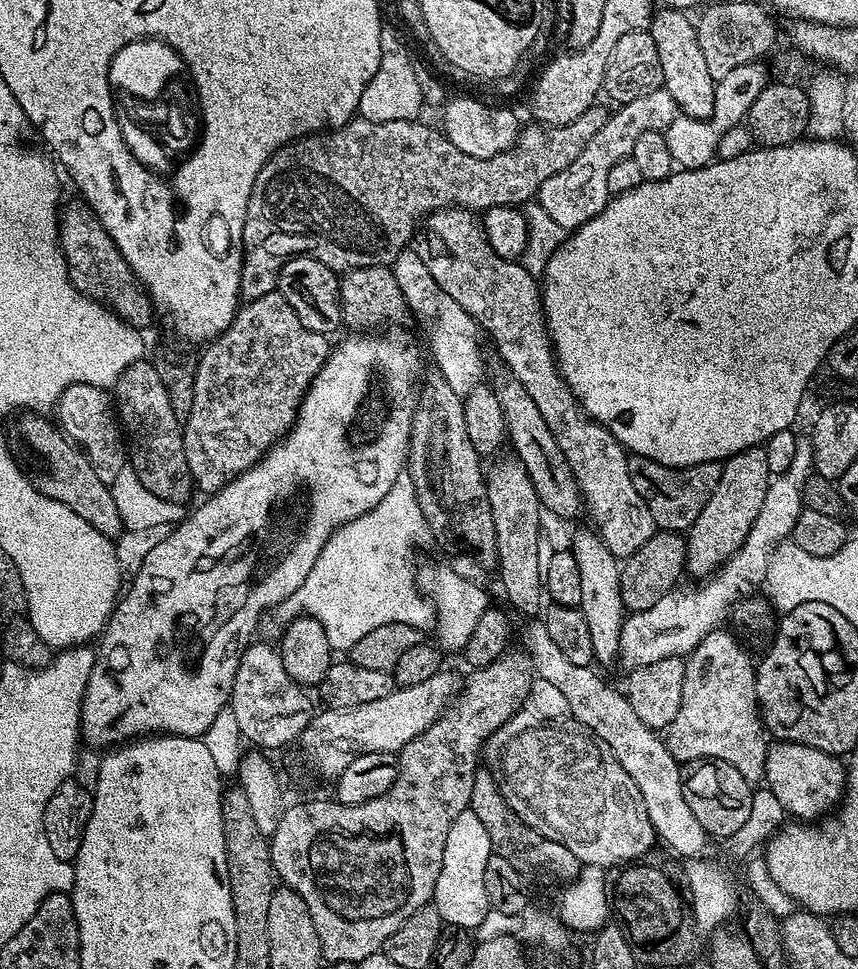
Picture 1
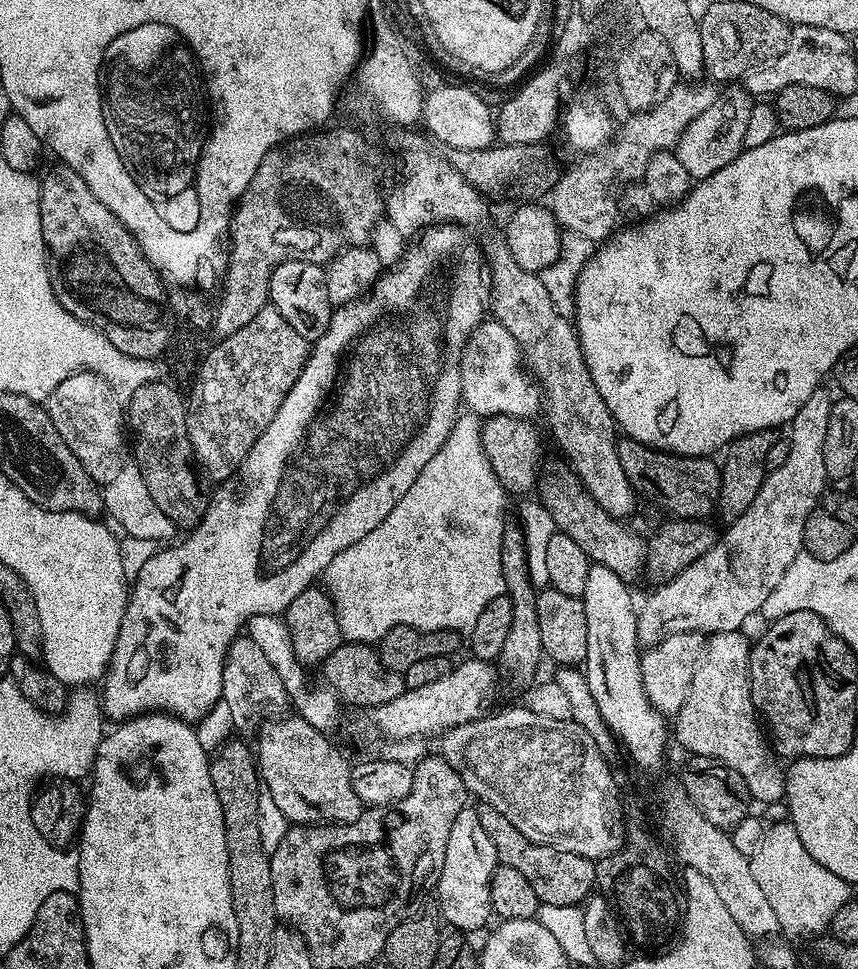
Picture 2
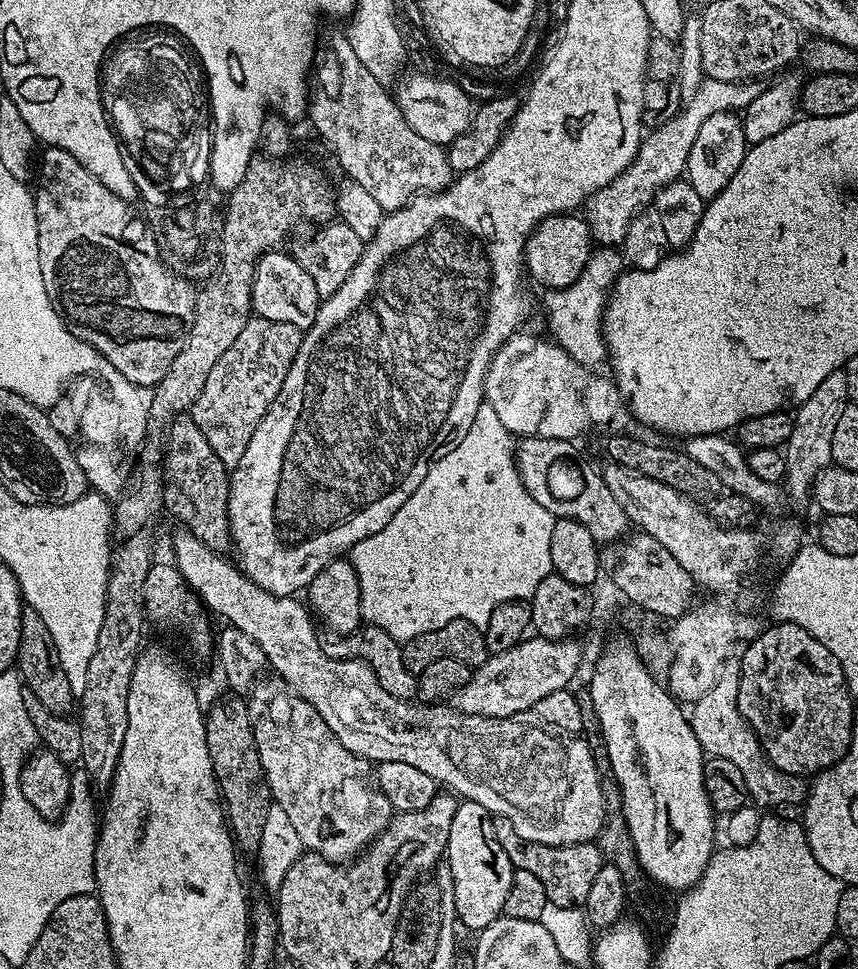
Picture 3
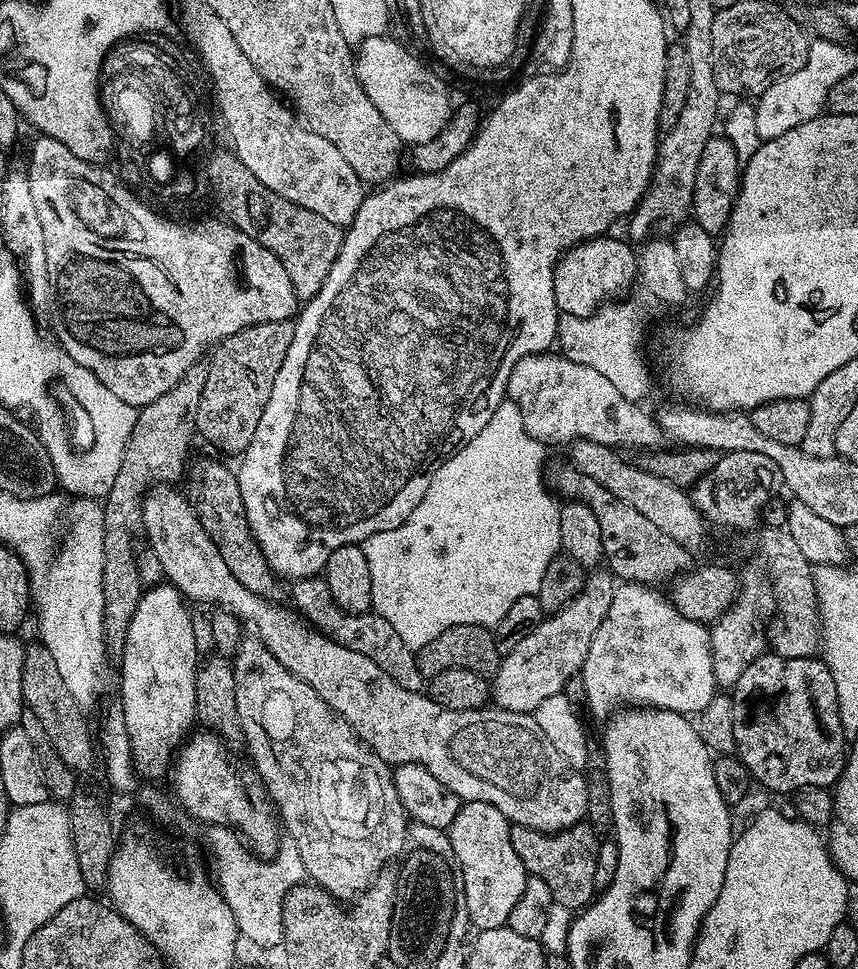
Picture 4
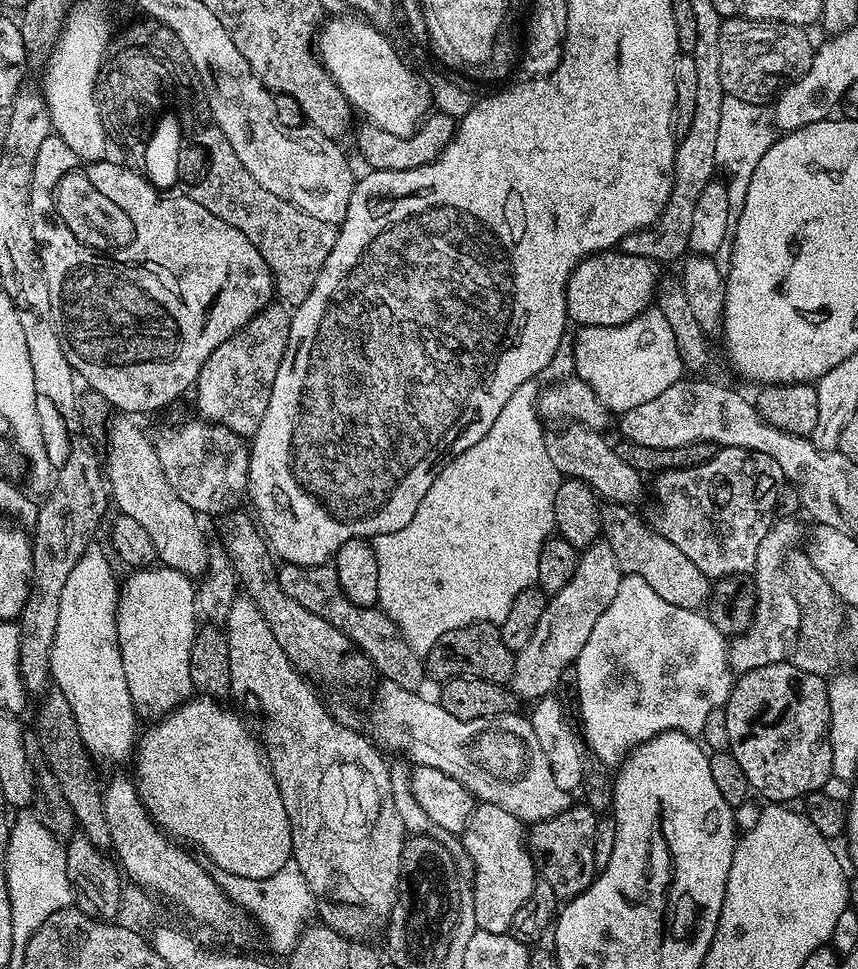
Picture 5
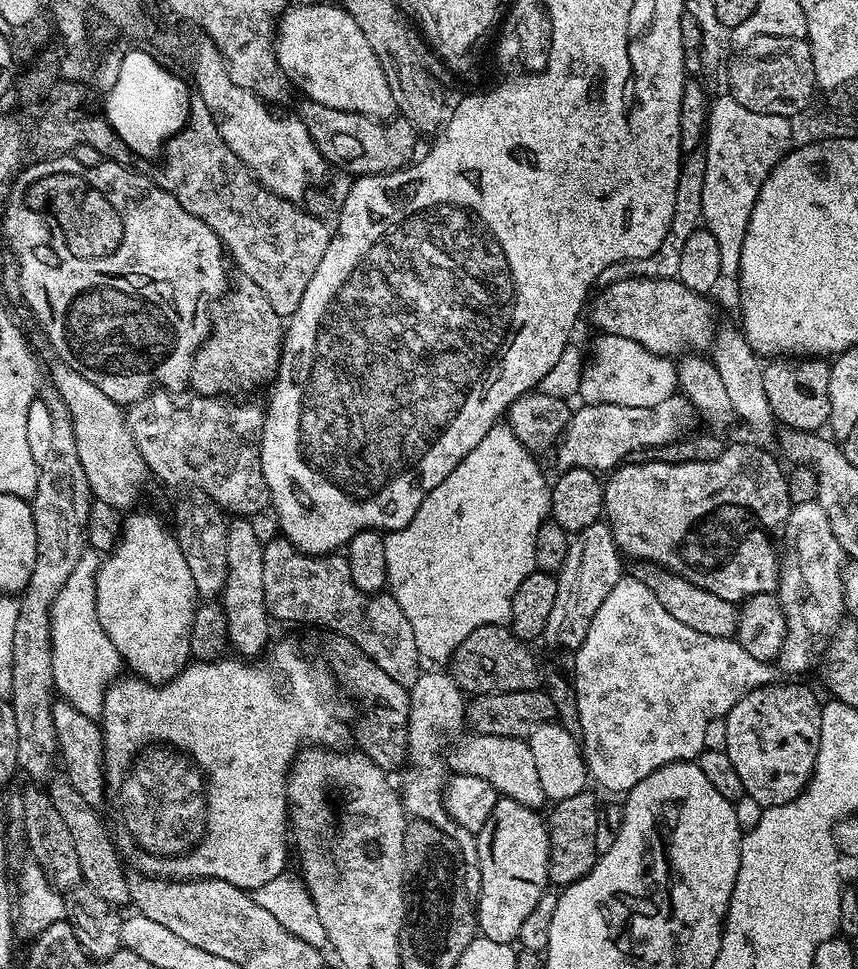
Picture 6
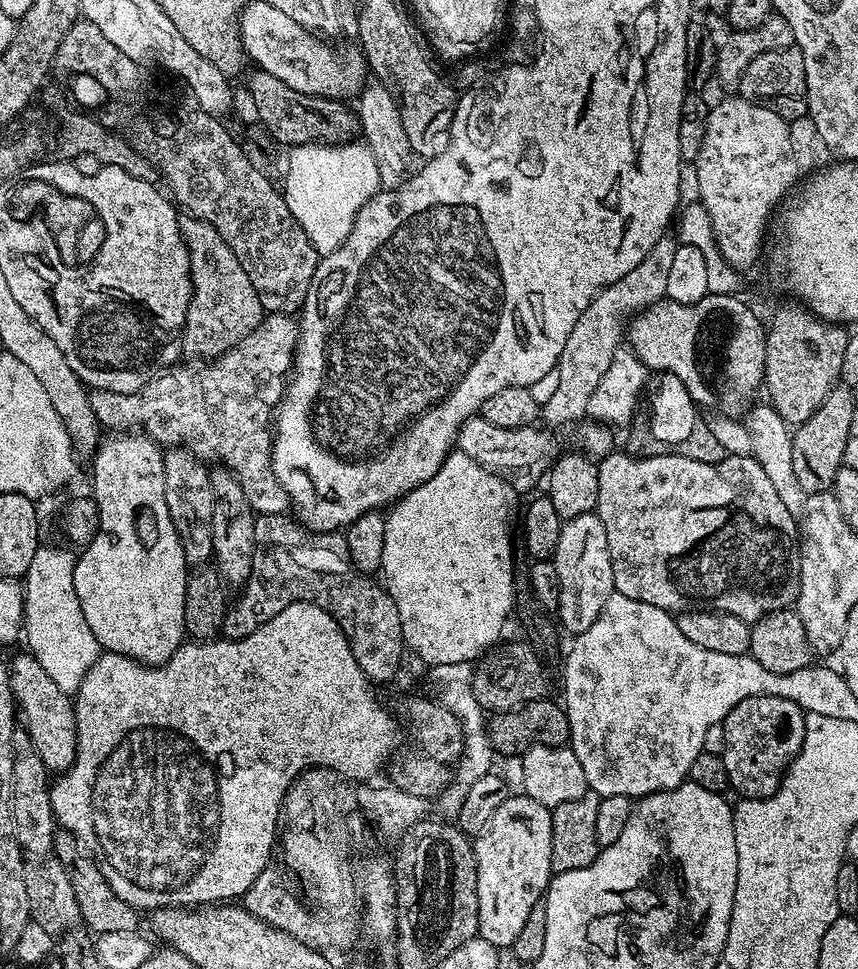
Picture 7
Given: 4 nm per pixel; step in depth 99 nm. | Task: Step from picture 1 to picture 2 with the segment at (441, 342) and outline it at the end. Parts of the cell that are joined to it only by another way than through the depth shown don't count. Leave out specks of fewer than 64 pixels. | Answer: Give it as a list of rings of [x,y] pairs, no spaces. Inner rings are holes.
[[[495,318],[480,323],[464,343],[460,354],[460,395],[463,403],[468,403],[467,411],[480,418],[498,414],[532,418],[541,411],[540,389],[522,363],[516,339]]]

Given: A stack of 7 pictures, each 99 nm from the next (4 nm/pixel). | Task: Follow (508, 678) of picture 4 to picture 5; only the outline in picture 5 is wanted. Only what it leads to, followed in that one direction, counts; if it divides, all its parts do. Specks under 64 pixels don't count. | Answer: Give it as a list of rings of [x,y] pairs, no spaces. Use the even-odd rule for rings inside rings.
[[[602,538],[580,552],[574,578],[570,578],[562,590],[551,593],[546,614],[542,614],[538,630],[534,630],[534,638],[530,638],[530,642],[526,642],[526,646],[515,653],[516,665],[512,671],[510,688],[521,701],[535,702],[557,691],[555,688],[559,686],[564,671],[567,668],[569,671],[575,665],[578,654],[582,654],[582,646],[586,646],[586,638],[590,638],[594,622],[598,622],[598,618],[602,618],[602,610],[614,602],[621,575],[614,550],[610,550]]]

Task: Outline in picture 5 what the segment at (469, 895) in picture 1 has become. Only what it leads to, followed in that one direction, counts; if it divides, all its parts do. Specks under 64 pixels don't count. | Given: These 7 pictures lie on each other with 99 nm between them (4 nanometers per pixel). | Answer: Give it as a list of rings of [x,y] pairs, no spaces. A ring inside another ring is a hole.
[[[480,802],[464,827],[462,839],[474,866],[472,889],[477,929],[490,934],[508,932],[514,922],[514,914],[518,914],[522,902],[530,898],[530,890],[534,890],[538,879],[536,863],[528,853],[525,825],[514,818],[514,814],[502,810],[502,806]]]

